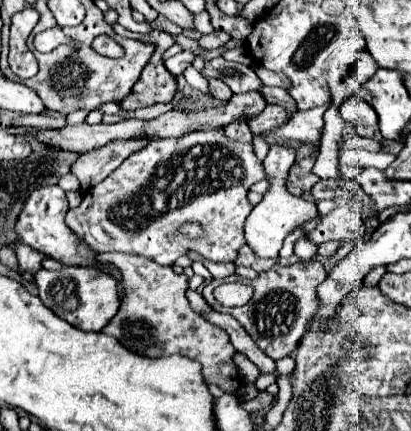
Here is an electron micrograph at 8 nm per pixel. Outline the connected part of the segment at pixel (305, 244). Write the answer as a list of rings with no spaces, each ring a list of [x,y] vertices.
[[[302,237],[302,241],[298,241],[298,247],[300,247],[300,251],[296,251],[296,255],[304,261],[312,259],[316,255],[316,245],[312,241],[308,241],[308,237]]]

